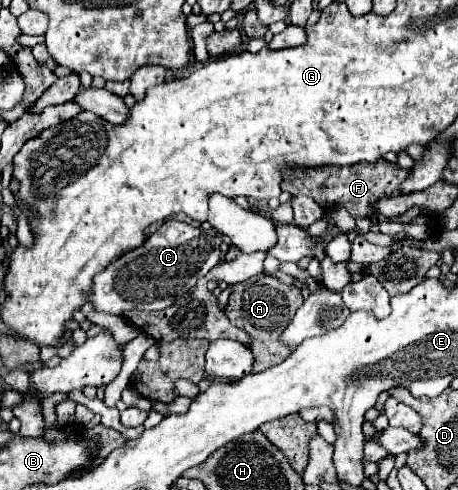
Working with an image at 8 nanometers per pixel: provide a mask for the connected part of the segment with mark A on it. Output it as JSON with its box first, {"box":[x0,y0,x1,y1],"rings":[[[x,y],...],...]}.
{"box":[225,272,303,374],"rings":[[[265,272],[253,276],[245,282],[233,284],[231,288],[233,290],[229,296],[229,304],[225,306],[225,314],[231,320],[231,324],[243,328],[251,336],[249,348],[251,348],[253,358],[255,358],[251,372],[253,374],[263,372],[269,366],[283,362],[291,354],[291,350],[279,342],[279,334],[287,326],[287,322],[291,320],[295,310],[303,304],[301,290],[297,286],[287,286],[287,284],[279,282],[275,276],[269,276]]]}

